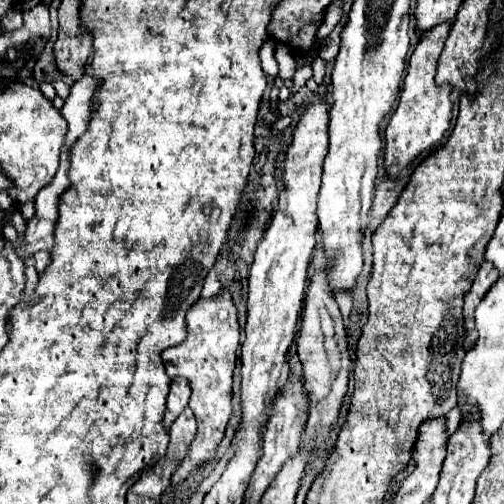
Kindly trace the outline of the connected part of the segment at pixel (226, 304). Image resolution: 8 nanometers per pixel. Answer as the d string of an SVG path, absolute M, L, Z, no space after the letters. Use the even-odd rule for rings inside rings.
M219 293L213 299L199 299L187 311L187 337L163 351L165 373L169 379L179 375L189 379L191 385L191 399L189 409L195 413L197 419L197 437L191 443L191 451L181 463L181 467L171 477L171 485L181 485L193 471L215 459L217 447L223 439L227 421L231 417L231 383L233 383L233 369L237 365L237 349L239 349L239 323L237 323L237 309L231 301L231 295Z

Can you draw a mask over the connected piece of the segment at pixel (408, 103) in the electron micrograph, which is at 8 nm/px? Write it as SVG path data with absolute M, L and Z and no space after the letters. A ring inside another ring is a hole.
M437 25L431 29L431 33L423 33L417 49L413 51L407 67L407 77L403 81L403 91L399 97L399 105L385 129L385 173L389 179L397 179L401 173L399 165L411 167L413 161L423 151L433 151L441 139L445 137L445 131L451 123L451 89L437 87L435 85L435 73L437 73L437 59L443 51L443 43L449 35L449 25Z

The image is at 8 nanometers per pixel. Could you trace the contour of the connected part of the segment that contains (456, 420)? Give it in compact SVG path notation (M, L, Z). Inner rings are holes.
M456 406L446 416L446 428L448 436L451 436L459 427L461 422L461 412Z

